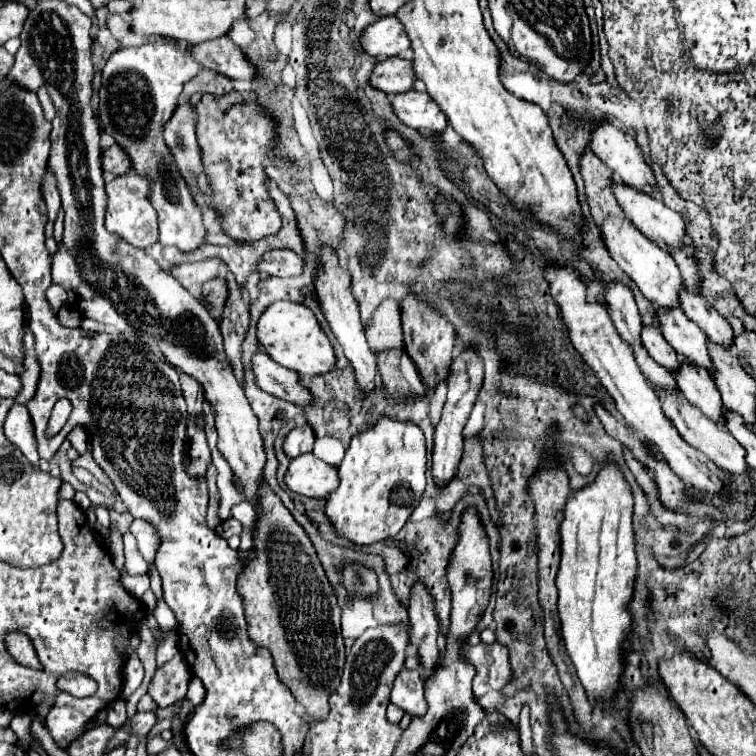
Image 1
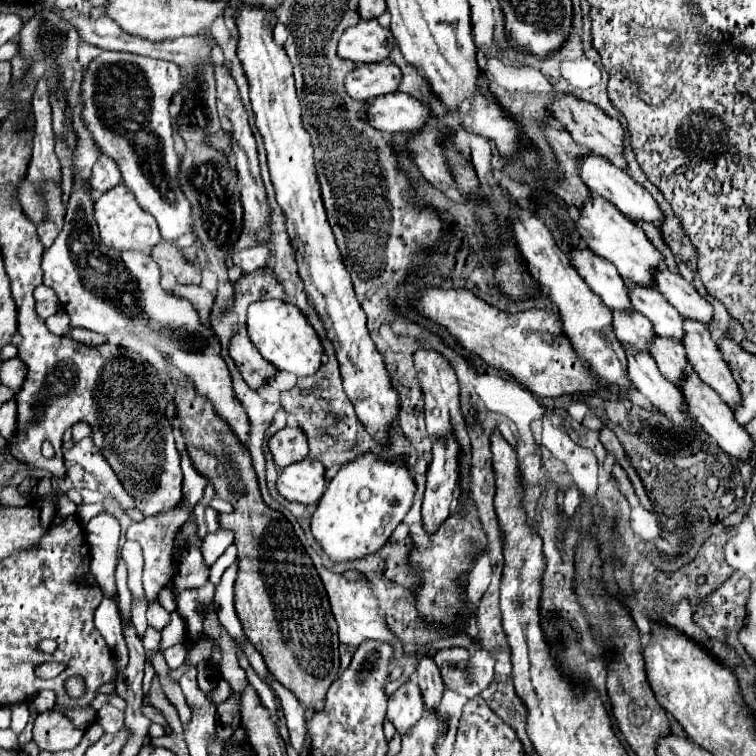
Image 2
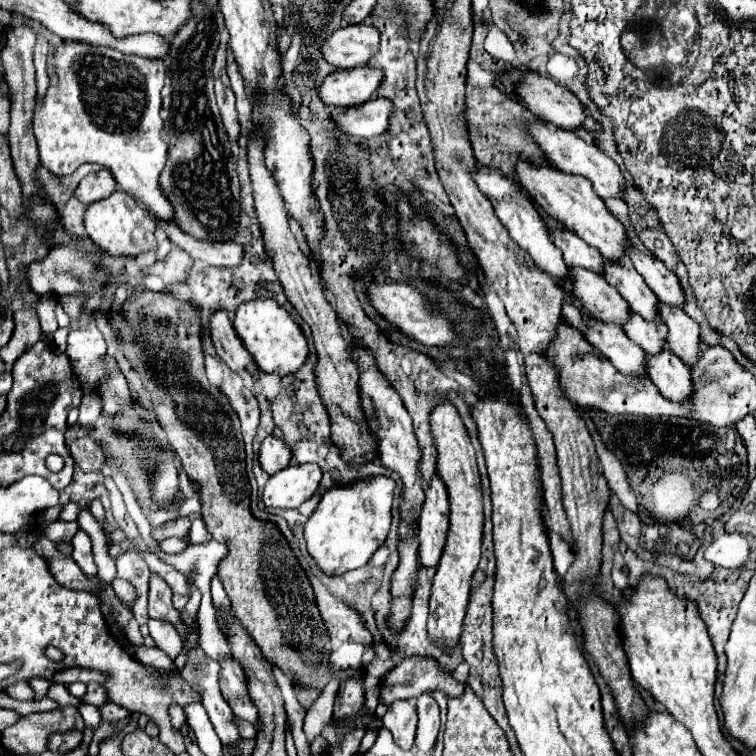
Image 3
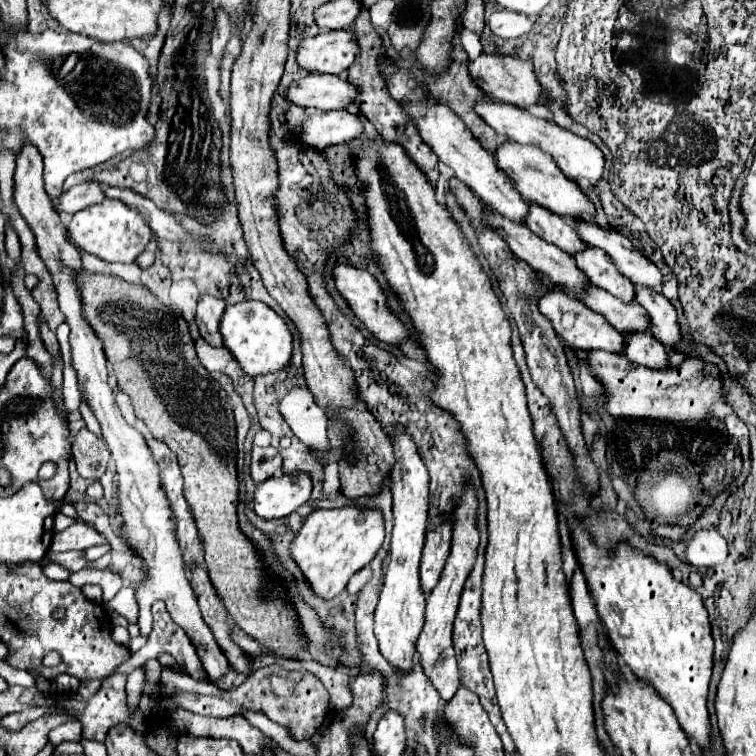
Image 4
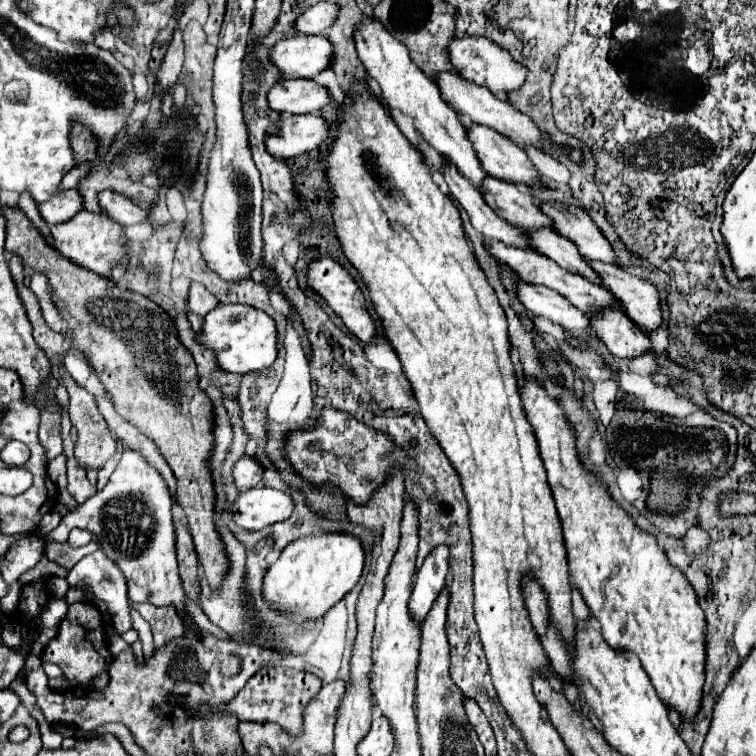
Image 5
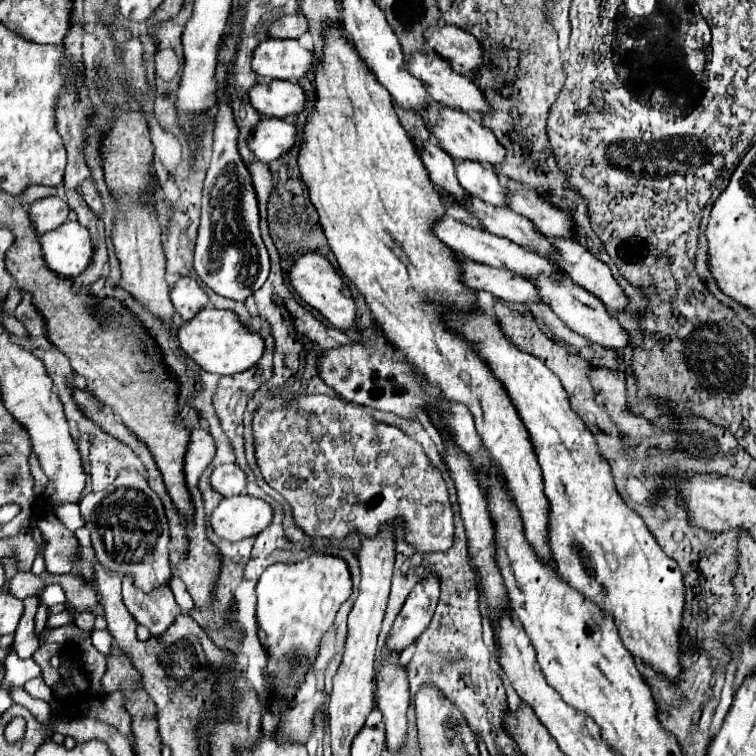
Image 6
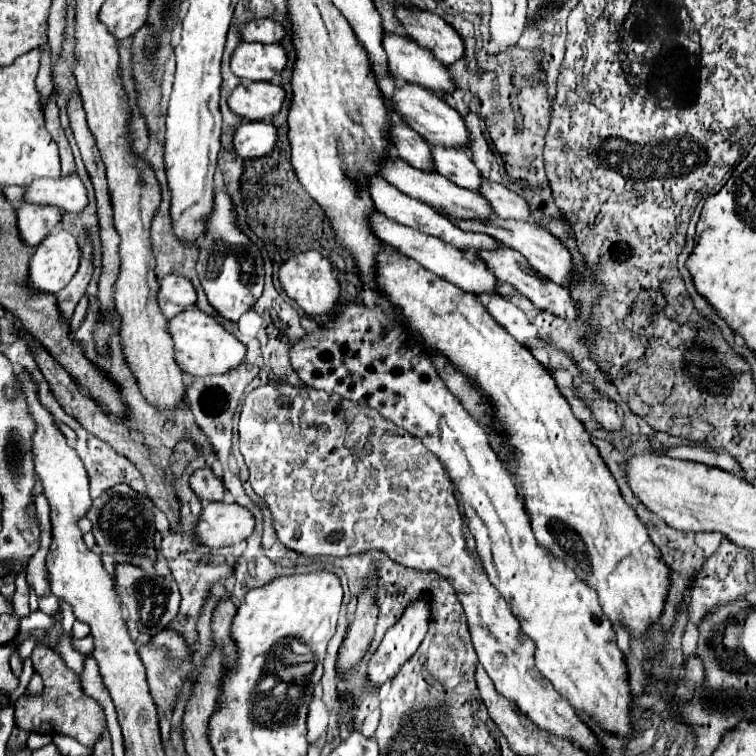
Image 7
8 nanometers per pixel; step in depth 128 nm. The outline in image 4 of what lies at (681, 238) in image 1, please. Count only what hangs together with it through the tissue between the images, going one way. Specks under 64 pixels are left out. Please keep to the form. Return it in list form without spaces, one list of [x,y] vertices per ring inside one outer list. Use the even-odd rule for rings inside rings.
[[[502,102],[476,106],[476,112],[498,134],[502,134],[502,136],[506,136],[506,138],[510,138],[510,140],[514,140],[518,144],[532,144],[532,146],[538,146],[540,150],[548,152],[556,160],[558,168],[568,178],[572,178],[572,180],[588,180],[592,186],[596,186],[602,180],[606,158],[604,158],[602,150],[596,144],[592,144],[588,138],[580,138],[580,136],[572,134],[570,130],[560,128],[556,122],[532,116],[528,110],[522,110],[522,108],[516,108],[516,106],[510,106],[510,104],[502,104]]]

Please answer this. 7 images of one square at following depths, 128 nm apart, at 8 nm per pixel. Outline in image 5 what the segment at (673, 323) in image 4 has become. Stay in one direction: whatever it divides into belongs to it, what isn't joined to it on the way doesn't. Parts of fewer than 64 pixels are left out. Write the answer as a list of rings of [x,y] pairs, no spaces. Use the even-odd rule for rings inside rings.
[[[588,260],[592,268],[596,268],[602,284],[622,302],[624,312],[644,330],[658,330],[662,326],[662,308],[660,308],[660,294],[654,284],[640,280],[626,270],[600,264],[596,260]]]

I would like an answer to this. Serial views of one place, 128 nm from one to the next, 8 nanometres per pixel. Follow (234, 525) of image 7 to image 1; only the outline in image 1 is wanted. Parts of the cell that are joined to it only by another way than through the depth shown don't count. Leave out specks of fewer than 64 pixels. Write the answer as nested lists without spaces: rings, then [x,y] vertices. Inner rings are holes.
[[[314,454],[296,456],[290,462],[284,480],[292,492],[312,496],[312,498],[324,498],[330,492],[334,492],[336,486],[340,484],[338,468],[326,464]]]

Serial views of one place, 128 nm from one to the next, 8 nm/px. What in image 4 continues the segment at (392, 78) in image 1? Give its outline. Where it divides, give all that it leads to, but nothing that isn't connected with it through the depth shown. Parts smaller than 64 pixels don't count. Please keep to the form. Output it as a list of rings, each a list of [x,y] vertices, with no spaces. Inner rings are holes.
[[[310,74],[288,88],[288,100],[304,108],[336,110],[348,108],[360,94],[360,88],[348,78],[334,74]]]

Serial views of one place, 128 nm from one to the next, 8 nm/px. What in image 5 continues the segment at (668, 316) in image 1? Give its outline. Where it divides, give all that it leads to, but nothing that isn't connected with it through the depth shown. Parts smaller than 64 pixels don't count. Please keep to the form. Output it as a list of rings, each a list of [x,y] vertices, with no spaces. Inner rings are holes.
[[[544,228],[540,232],[530,232],[530,236],[532,236],[532,240],[536,240],[536,248],[540,248],[540,254],[548,256],[558,266],[562,266],[564,270],[568,270],[572,274],[584,276],[590,282],[602,284],[600,276],[596,276],[594,268],[578,252],[578,246],[572,240],[556,234],[556,232],[548,232]]]

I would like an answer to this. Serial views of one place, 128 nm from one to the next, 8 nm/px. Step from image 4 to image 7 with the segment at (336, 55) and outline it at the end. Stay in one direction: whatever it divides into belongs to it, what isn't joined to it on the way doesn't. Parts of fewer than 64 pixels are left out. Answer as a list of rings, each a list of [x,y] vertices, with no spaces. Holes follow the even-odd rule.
[[[244,42],[232,56],[232,72],[242,80],[272,80],[282,74],[288,60],[282,44]]]

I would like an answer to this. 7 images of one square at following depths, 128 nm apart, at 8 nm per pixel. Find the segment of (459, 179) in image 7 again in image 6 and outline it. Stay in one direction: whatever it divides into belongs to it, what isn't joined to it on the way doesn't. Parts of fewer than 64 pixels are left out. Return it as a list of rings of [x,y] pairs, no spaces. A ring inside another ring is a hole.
[[[462,160],[456,164],[456,176],[472,196],[478,196],[480,200],[496,208],[508,208],[510,190],[496,180],[494,168],[488,168],[484,164],[472,164],[470,160]]]

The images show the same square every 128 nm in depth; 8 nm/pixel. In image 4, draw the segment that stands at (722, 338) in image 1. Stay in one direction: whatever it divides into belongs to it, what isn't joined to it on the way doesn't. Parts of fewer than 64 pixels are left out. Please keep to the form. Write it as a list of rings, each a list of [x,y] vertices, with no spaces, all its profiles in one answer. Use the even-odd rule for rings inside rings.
[[[578,224],[580,238],[596,248],[604,248],[612,260],[616,260],[616,266],[624,276],[628,276],[634,284],[656,288],[656,292],[662,292],[664,276],[652,260],[648,260],[632,242],[622,236],[620,232],[608,232],[596,224]]]

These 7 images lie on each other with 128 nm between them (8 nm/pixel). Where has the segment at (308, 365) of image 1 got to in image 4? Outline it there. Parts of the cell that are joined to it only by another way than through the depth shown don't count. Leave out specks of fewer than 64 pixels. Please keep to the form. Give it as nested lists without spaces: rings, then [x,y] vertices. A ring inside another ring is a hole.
[[[242,300],[234,306],[228,306],[222,320],[220,320],[220,332],[224,336],[226,348],[234,354],[238,364],[248,376],[262,376],[272,374],[278,370],[284,370],[290,364],[292,358],[292,342],[294,336],[284,322],[282,316],[278,316],[268,304],[258,300]]]

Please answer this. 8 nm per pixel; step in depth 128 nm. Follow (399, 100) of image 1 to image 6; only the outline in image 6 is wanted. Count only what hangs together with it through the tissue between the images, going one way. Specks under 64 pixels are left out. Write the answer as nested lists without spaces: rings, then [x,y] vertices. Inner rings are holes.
[[[266,118],[258,122],[248,144],[258,160],[272,162],[294,148],[296,136],[298,132],[294,122],[286,122],[284,118]]]

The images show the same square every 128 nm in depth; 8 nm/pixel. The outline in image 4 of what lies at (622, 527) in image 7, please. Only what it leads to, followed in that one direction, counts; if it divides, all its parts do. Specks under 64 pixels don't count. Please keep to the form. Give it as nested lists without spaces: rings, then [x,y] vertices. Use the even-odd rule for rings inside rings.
[[[574,526],[574,548],[596,600],[598,616],[604,620],[622,662],[674,708],[684,732],[706,750],[712,744],[706,698],[714,640],[700,594],[684,582],[674,580],[668,566],[636,552],[628,544],[618,544],[614,562],[598,562],[608,560],[608,556],[580,526]]]

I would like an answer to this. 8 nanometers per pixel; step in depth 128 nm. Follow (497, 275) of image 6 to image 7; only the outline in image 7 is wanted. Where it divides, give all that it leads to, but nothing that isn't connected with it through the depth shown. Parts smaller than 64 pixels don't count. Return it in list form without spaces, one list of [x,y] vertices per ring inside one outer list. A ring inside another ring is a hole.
[[[376,214],[372,216],[372,230],[376,232],[376,236],[380,234],[380,238],[390,244],[392,248],[396,248],[398,252],[402,252],[408,258],[414,258],[418,264],[422,264],[424,268],[428,268],[430,272],[442,276],[444,280],[450,280],[452,284],[460,286],[466,292],[472,292],[476,296],[480,294],[496,294],[496,286],[498,286],[498,278],[488,270],[486,262],[482,262],[474,252],[464,252],[460,248],[454,248],[450,244],[444,244],[442,240],[436,240],[434,236],[416,232],[408,226],[396,224],[394,220],[388,220],[384,214]]]

